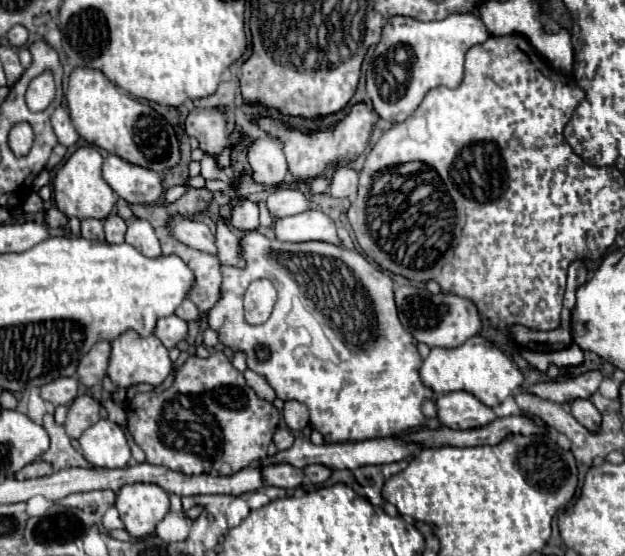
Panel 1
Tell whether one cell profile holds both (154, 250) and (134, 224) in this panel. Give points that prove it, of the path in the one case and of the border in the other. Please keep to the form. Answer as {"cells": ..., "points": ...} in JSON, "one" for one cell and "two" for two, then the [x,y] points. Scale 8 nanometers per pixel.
{"cells":"one","points":[[145,236]]}

